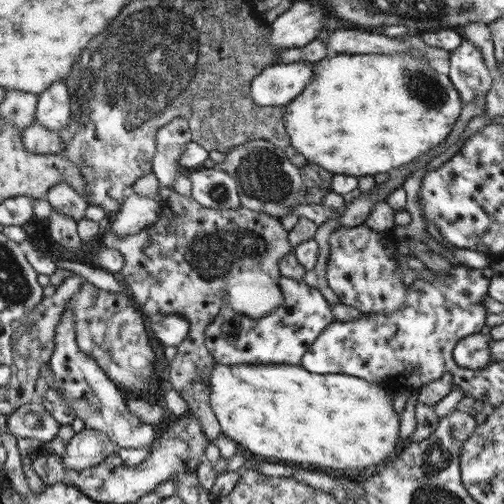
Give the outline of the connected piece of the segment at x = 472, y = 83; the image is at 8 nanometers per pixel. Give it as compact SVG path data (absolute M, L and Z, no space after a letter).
M461 36L459 46L451 51L450 54L448 79L459 93L460 101L466 104L471 102L473 98L477 98L477 96L483 96L484 98L484 94L489 90L492 78L490 77L490 72L485 69L485 61L483 61L483 56L479 50L473 46L470 40Z

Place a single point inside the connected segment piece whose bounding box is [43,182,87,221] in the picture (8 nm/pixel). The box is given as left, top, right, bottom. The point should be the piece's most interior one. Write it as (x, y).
(60, 197)

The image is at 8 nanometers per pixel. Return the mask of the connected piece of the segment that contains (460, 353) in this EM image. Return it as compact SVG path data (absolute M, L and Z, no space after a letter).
M477 332L462 338L452 348L453 362L471 370L484 368L489 363L489 341L495 341L493 332L483 335Z

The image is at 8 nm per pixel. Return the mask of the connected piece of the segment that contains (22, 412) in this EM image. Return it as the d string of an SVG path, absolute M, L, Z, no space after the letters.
M36 401L19 406L6 419L7 433L15 436L15 439L33 438L43 444L52 441L59 428L57 422Z

